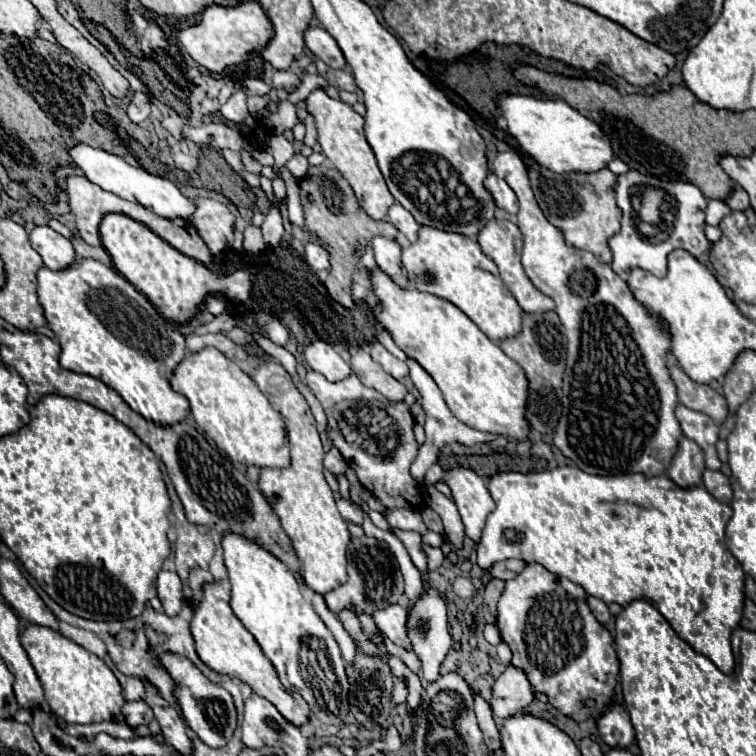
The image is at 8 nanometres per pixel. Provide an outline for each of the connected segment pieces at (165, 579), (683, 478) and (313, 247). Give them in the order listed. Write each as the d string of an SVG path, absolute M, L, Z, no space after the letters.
M167 570L159 572L157 596L159 596L167 616L179 614L179 610L183 606L183 590L181 590L181 580L179 580L177 572L167 572Z
M681 436L677 452L667 468L667 476L677 484L677 486L699 486L701 484L701 474L705 470L705 462L703 462L703 452L699 450L699 446Z
M307 242L305 244L305 252L303 252L303 258L307 262L307 266L319 276L323 278L329 270L329 258L327 258L327 252L323 250L323 246L315 244L315 242Z

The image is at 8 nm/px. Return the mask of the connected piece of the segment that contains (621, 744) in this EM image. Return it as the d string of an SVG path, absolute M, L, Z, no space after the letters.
M607 706L607 712L597 720L603 742L611 748L627 748L635 740L635 730L629 722L629 714L621 706Z

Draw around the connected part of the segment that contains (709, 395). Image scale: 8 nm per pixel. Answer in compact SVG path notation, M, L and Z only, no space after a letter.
M669 364L671 380L677 388L679 402L691 410L701 410L703 414L711 416L719 426L727 418L727 402L721 394L717 394L711 386L693 382L677 364Z

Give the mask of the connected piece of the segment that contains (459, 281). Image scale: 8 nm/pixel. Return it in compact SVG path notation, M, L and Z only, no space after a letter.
M421 226L417 242L403 248L403 266L409 274L411 288L453 302L489 340L503 340L519 334L523 310L503 284L495 262L483 254L475 236Z

